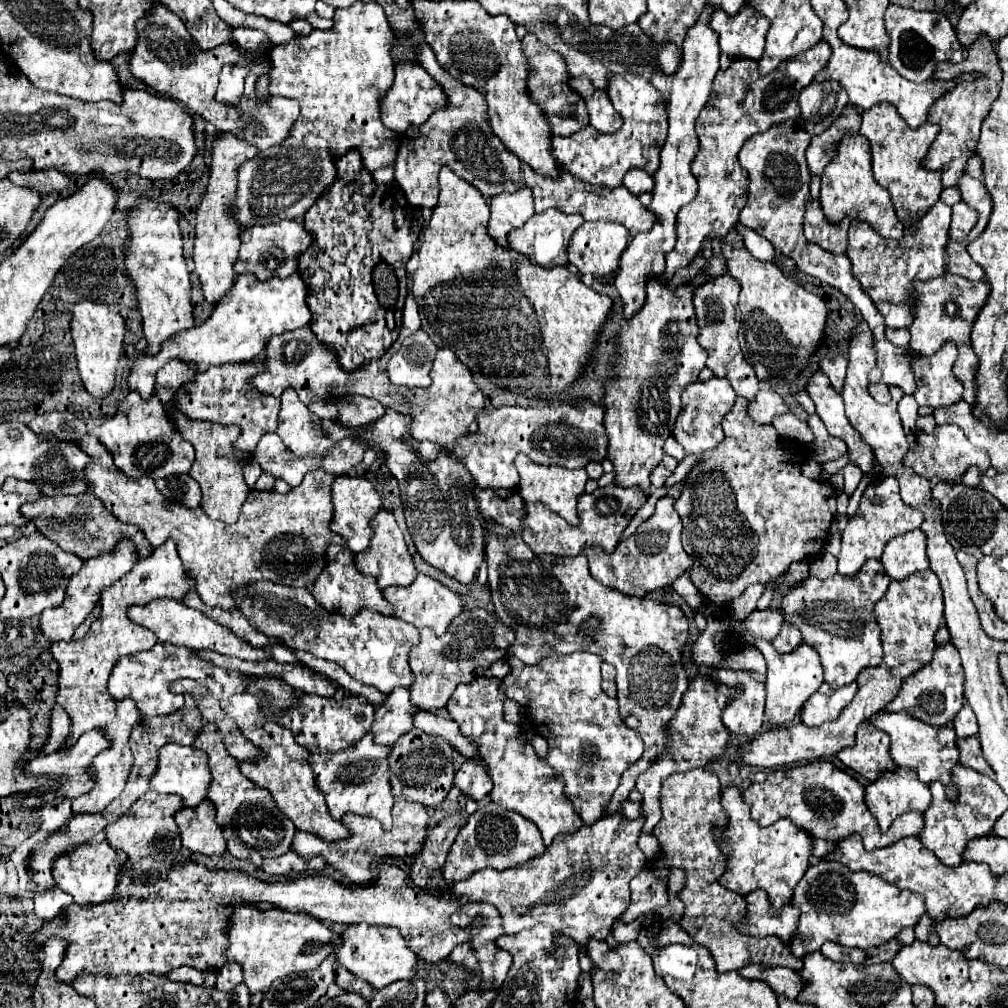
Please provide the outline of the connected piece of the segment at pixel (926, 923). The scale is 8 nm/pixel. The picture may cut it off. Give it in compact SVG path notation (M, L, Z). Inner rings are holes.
M925 914L915 926L915 940L927 940L931 934L931 918Z

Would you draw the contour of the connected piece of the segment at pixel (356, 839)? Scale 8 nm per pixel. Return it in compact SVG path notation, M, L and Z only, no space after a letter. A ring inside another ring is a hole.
M397 800L393 806L393 828L389 832L385 832L377 820L367 816L347 814L343 822L351 830L351 838L347 838L345 842L321 842L321 838L317 838L315 834L297 832L293 840L293 850L303 858L323 856L327 864L331 864L341 874L345 874L353 884L365 882L365 868L369 868L377 860L377 856L403 858L403 856L419 854L427 836L427 808L419 802ZM365 852L371 852L371 854L365 854Z

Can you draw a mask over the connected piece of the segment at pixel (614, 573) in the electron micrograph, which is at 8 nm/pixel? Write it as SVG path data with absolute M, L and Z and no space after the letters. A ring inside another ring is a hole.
M663 496L657 506L655 514L643 522L633 536L621 540L617 550L613 554L607 554L601 548L587 548L583 554L589 558L589 568L595 580L601 584L609 584L611 588L617 588L623 594L629 596L647 596L649 592L669 586L677 576L687 572L693 564L693 558L683 550L681 546L681 518L673 508L675 498L673 496Z

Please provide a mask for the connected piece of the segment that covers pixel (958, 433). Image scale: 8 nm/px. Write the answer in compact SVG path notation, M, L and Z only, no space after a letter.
M951 424L937 426L931 434L917 434L911 444L911 450L903 458L903 464L913 468L919 476L927 478L929 482L939 482L939 480L959 482L959 478L967 472L969 466L977 466L981 472L985 472L991 466L989 454L981 448L975 448L965 438L963 430L959 426L951 426Z

